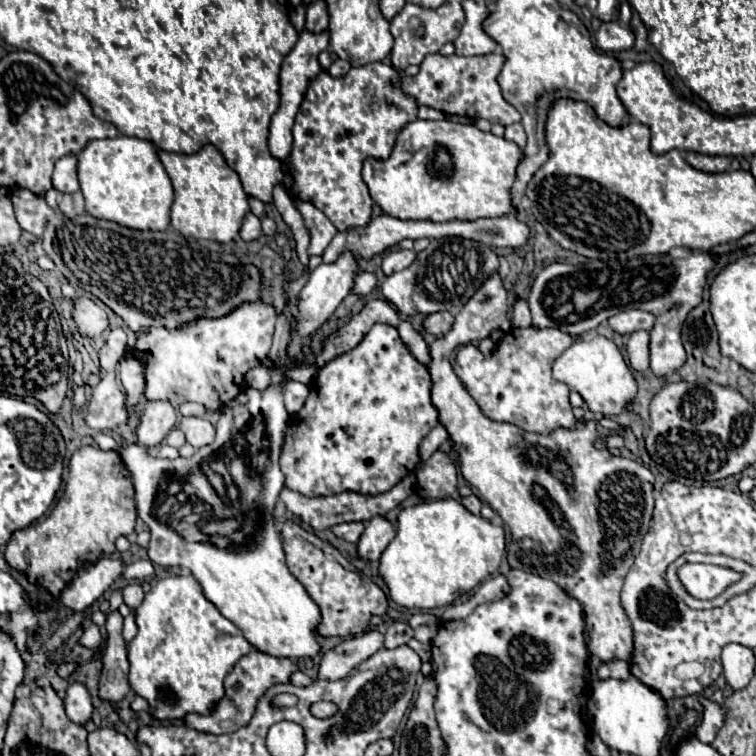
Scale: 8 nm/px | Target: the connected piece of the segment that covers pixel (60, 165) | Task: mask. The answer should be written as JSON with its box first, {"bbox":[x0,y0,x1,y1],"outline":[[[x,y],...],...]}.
{"bbox":[53,156,79,194],"outline":[[[65,156],[65,158],[61,158],[55,164],[55,170],[53,170],[53,188],[57,192],[73,194],[73,192],[79,190],[79,180],[77,180],[75,164],[77,164],[75,156]]]}

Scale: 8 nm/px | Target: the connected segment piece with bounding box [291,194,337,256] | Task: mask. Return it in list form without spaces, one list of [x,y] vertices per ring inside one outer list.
[[[291,194],[291,200],[295,204],[295,208],[299,210],[299,214],[303,216],[303,222],[305,222],[305,228],[309,230],[309,236],[311,236],[311,242],[309,242],[309,256],[321,256],[323,250],[329,246],[329,242],[333,240],[335,236],[335,226],[331,224],[331,220],[321,212],[317,210],[311,202],[305,202],[301,200],[299,196]]]

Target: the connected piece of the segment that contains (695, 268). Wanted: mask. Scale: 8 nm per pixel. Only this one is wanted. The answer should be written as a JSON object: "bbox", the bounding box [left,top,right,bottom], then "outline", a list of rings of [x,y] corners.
{"bbox":[529,250,715,378],"outline":[[[695,250],[687,258],[671,258],[667,254],[657,254],[645,260],[637,258],[635,270],[611,270],[599,260],[577,266],[551,264],[537,274],[529,292],[529,310],[533,318],[531,326],[557,328],[565,334],[581,336],[583,332],[597,328],[603,320],[611,318],[619,310],[639,308],[653,312],[657,316],[657,322],[655,328],[649,331],[649,366],[655,376],[663,378],[671,372],[677,372],[687,360],[687,352],[681,342],[681,326],[687,314],[703,300],[705,280],[713,266],[715,254],[701,250]]]}

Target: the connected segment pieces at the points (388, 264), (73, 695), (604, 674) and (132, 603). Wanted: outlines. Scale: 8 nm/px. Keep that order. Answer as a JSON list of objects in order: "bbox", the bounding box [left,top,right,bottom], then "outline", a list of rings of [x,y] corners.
[{"bbox":[383,250,415,276],"outline":[[[389,250],[387,254],[383,254],[383,274],[389,276],[393,272],[401,272],[407,266],[411,266],[411,262],[415,260],[415,252],[413,250]]]},{"bbox":[63,682,93,724],"outline":[[[71,682],[67,686],[65,698],[63,698],[63,708],[65,708],[67,718],[71,718],[77,724],[85,724],[91,718],[91,714],[93,714],[91,696],[81,682]]]},{"bbox":[597,660,631,680],"outline":[[[611,660],[611,662],[603,664],[597,674],[599,674],[599,678],[627,680],[631,676],[631,670],[629,670],[629,662],[625,662],[625,660]]]},{"bbox":[123,584,145,610],"outline":[[[129,584],[129,586],[125,586],[125,588],[123,588],[125,604],[127,604],[131,610],[139,606],[139,602],[143,600],[143,596],[145,596],[145,592],[143,592],[143,588],[141,588],[139,584]]]}]

